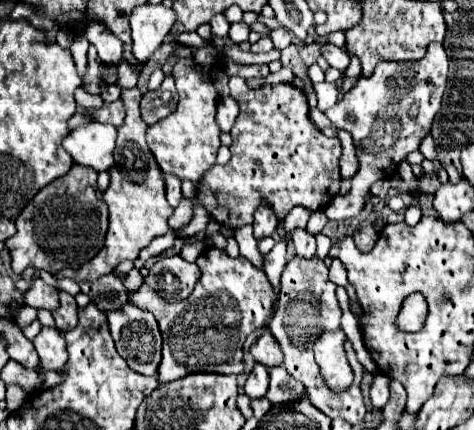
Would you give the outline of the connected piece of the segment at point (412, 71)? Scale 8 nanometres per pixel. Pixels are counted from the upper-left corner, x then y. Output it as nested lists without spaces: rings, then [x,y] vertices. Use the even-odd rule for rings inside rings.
[[[431,43],[421,61],[377,65],[373,77],[369,79],[361,77],[361,81],[351,91],[345,93],[343,101],[339,101],[335,107],[325,111],[325,115],[333,125],[351,133],[357,149],[357,159],[359,159],[359,171],[351,179],[349,193],[343,197],[337,195],[331,207],[325,209],[325,215],[331,221],[343,221],[359,215],[359,211],[365,205],[367,189],[381,179],[391,179],[397,173],[399,163],[411,151],[419,149],[421,139],[425,137],[427,129],[433,123],[435,113],[441,107],[441,97],[447,85],[447,63],[449,61],[443,45]],[[347,113],[353,113],[357,121],[347,123],[345,121]],[[399,149],[407,149],[407,151],[399,151]],[[371,151],[375,153],[371,155]]]

